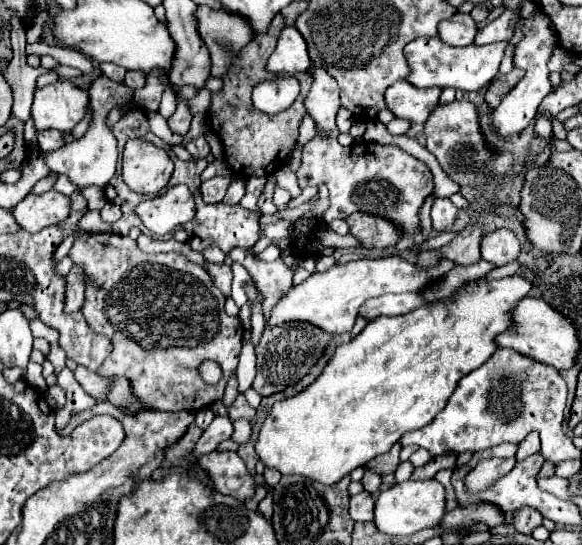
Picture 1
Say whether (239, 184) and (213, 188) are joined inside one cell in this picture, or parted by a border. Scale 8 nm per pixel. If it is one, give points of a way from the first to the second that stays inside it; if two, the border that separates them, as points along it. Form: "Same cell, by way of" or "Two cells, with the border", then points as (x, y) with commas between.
Two cells, with the border (222, 202), (222, 200), (225, 198), (227, 189), (229, 189), (229, 185), (231, 185), (235, 177)

